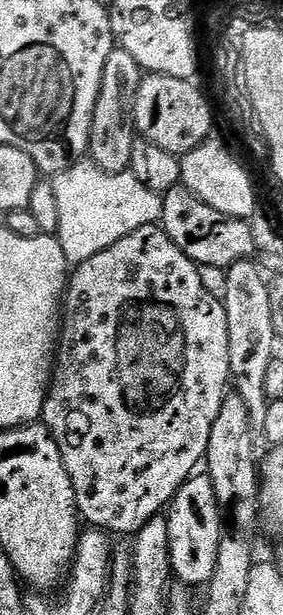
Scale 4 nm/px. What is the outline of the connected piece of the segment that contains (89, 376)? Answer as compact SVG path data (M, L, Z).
M156 224L137 228L129 236L117 240L113 248L84 257L79 267L74 267L67 283L65 301L61 307L61 333L57 339L57 357L53 363L51 384L47 387L47 399L41 415L42 425L53 436L57 448L61 448L61 460L65 460L65 472L73 480L75 499L80 519L88 527L102 530L108 535L139 533L149 520L162 515L175 499L175 493L183 483L200 469L207 457L209 432L213 432L213 420L221 412L221 404L227 399L229 383L232 381L229 358L229 335L226 308L220 299L209 296L205 284L201 284L199 267Z

